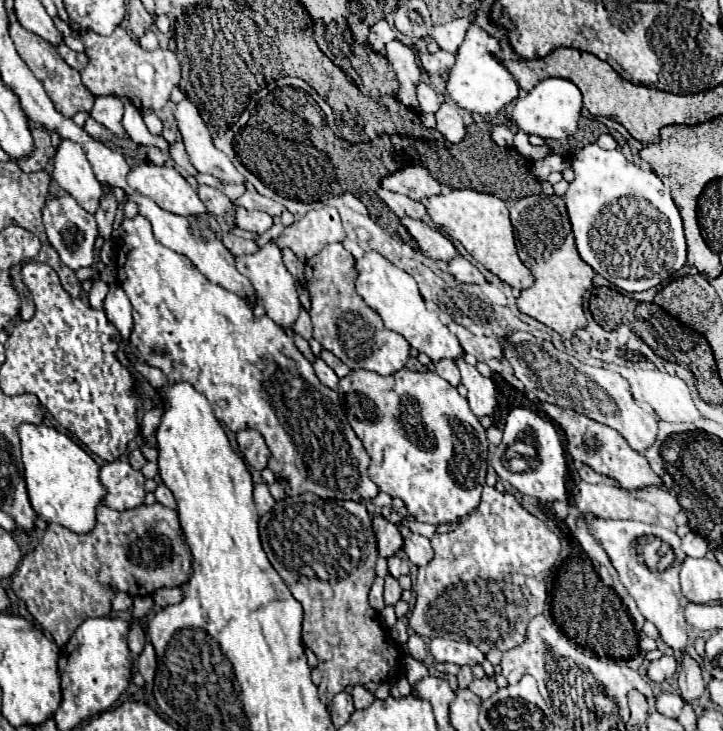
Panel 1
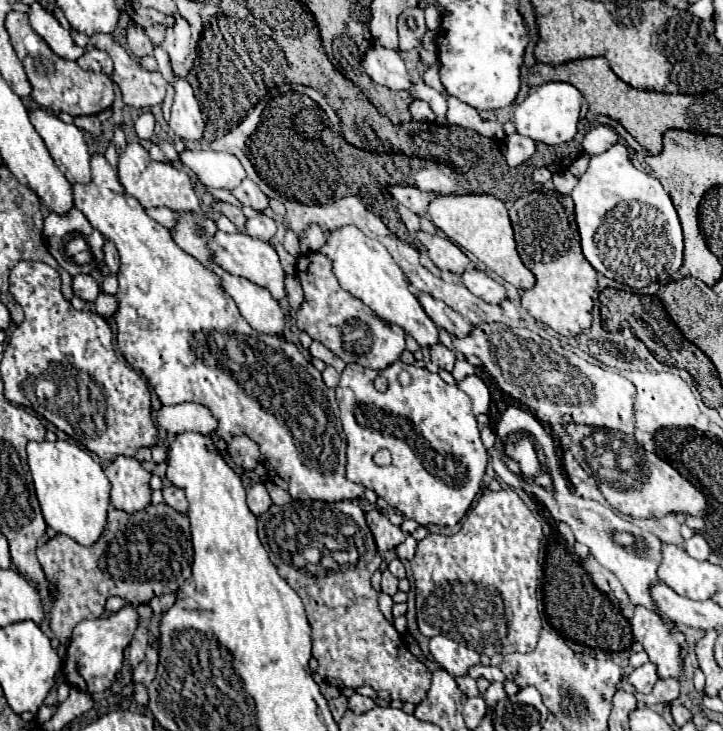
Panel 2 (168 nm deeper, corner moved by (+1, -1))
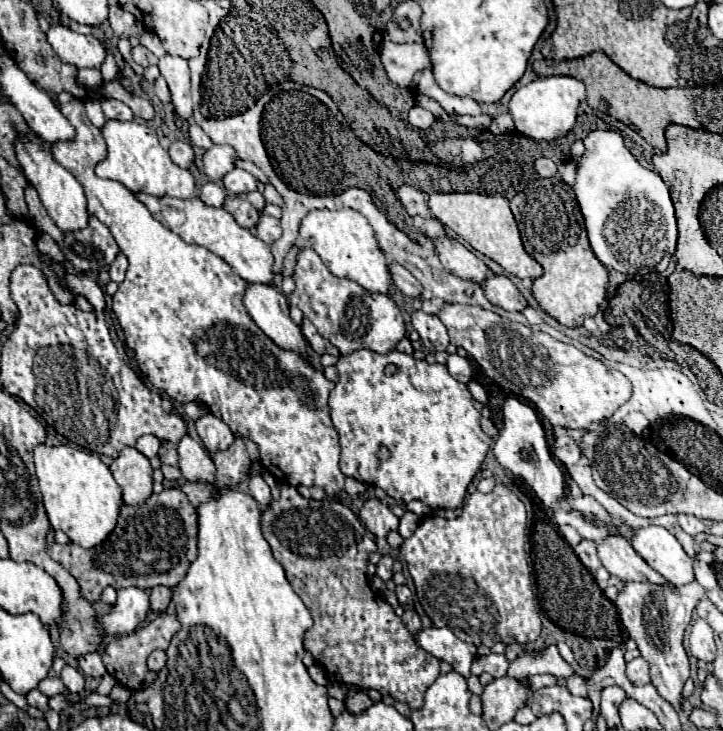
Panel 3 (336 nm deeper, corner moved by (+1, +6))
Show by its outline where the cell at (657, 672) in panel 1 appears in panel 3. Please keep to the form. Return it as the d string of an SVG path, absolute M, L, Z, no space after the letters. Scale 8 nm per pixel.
M637 657L627 663L627 677L633 685L645 685L649 683L649 663L643 657Z

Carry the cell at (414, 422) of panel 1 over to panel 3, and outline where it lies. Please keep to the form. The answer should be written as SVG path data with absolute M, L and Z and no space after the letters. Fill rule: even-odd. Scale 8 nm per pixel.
M359 349L351 355L339 357L337 371L339 381L329 395L329 405L341 443L341 471L361 483L381 487L389 497L401 503L411 503L417 499L433 511L461 507L467 487L481 469L491 445L491 437L487 437L479 427L481 413L473 407L473 397L467 385L453 379L445 365L429 365L427 361L417 361L399 351L377 355L373 351ZM387 365L395 365L397 373L385 375L383 369ZM379 447L389 449L389 459L383 461L377 457Z

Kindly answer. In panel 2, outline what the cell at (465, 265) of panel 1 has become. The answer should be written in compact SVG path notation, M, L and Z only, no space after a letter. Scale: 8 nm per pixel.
M467 270L465 274L461 274L461 282L475 294L479 296L481 300L485 300L487 304L501 304L505 298L507 298L507 292L505 288L491 280L485 272L481 270Z

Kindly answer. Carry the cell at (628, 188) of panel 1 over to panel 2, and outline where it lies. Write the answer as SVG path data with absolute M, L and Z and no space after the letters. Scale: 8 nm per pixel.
M617 142L603 154L591 156L589 168L579 178L571 198L575 202L575 220L581 234L583 254L599 274L639 290L653 282L667 282L669 276L683 266L683 234L675 206L657 178L637 170L631 164L623 144Z

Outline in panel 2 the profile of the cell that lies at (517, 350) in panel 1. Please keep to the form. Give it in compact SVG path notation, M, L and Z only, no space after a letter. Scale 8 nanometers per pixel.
M479 324L465 338L451 336L453 350L465 356L475 354L483 368L493 376L497 386L531 408L539 420L555 424L587 424L597 428L613 428L633 434L633 402L635 386L617 372L589 364L573 352L557 354L549 340L527 328L511 328L507 324Z

